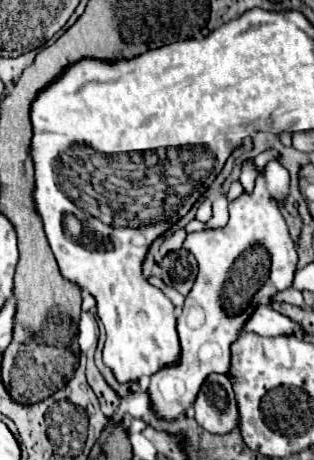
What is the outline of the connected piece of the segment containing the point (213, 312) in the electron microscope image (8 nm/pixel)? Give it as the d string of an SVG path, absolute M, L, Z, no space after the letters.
M275 160L265 168L263 176L257 176L255 190L251 194L241 194L229 204L229 224L219 230L205 230L187 234L183 248L191 252L197 260L199 272L191 292L185 298L181 318L177 320L179 332L179 364L175 368L161 368L151 376L149 396L153 410L167 420L185 414L195 400L203 380L211 372L229 370L229 344L237 338L249 310L255 308L251 296L259 286L273 296L277 290L291 286L297 252L289 238L285 218L271 202L271 196L281 202L289 190L289 172Z

